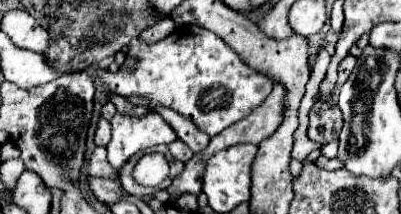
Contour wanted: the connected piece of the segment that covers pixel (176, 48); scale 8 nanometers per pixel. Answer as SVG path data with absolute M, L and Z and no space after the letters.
M195 25L178 27L166 39L152 45L132 39L128 55L138 55L136 71L102 71L102 83L122 97L142 95L152 103L176 109L210 137L250 115L250 111L256 109L274 87L268 77L254 73L242 63L242 59L220 37Z

